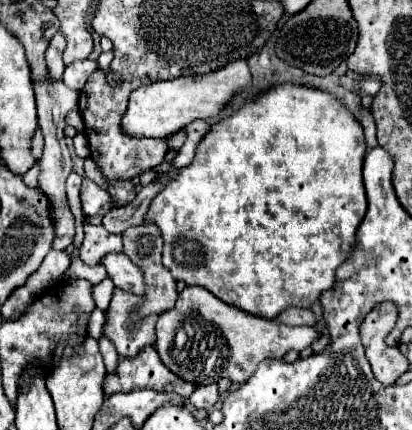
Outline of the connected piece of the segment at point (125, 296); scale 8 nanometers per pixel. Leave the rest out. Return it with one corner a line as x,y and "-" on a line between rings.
120,288
114,290
110,308
108,308
108,324
106,324
106,334
114,342
118,356
122,358
132,358
136,356
144,346
152,346
156,342
154,334
154,324
158,316
148,316
144,318
140,330
130,330
128,320
130,314
136,310
140,304
140,296
122,292

